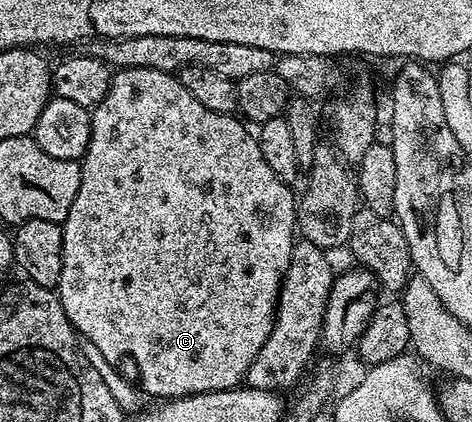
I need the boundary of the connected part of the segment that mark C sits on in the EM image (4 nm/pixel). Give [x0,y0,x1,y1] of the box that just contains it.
[55,68,299,400]

